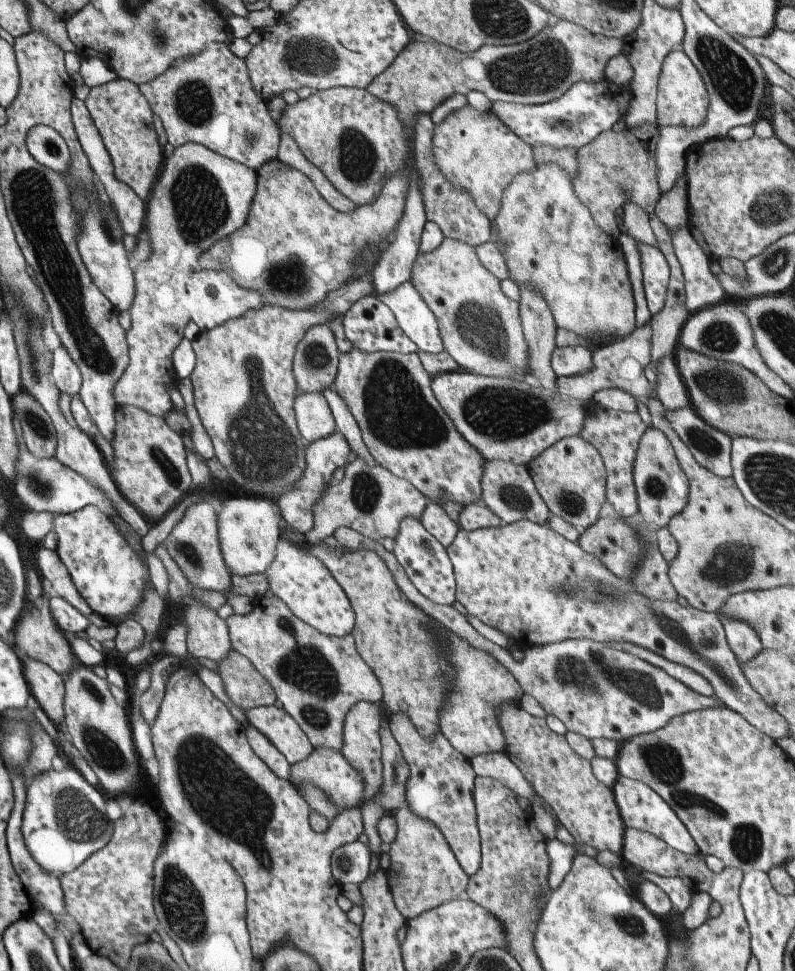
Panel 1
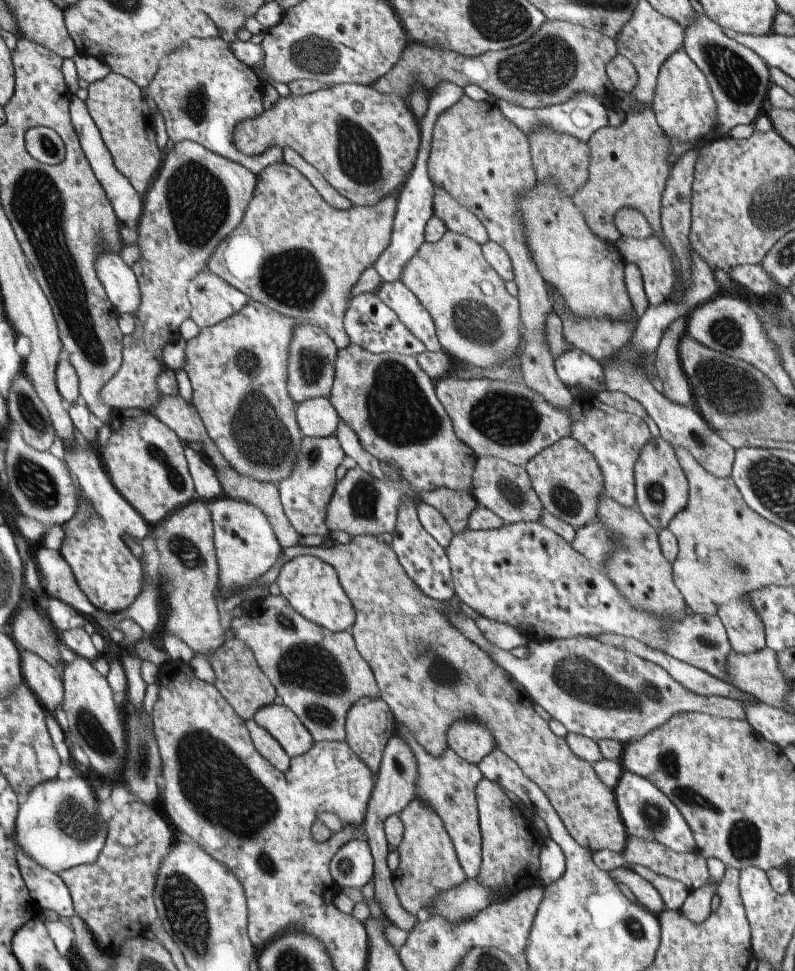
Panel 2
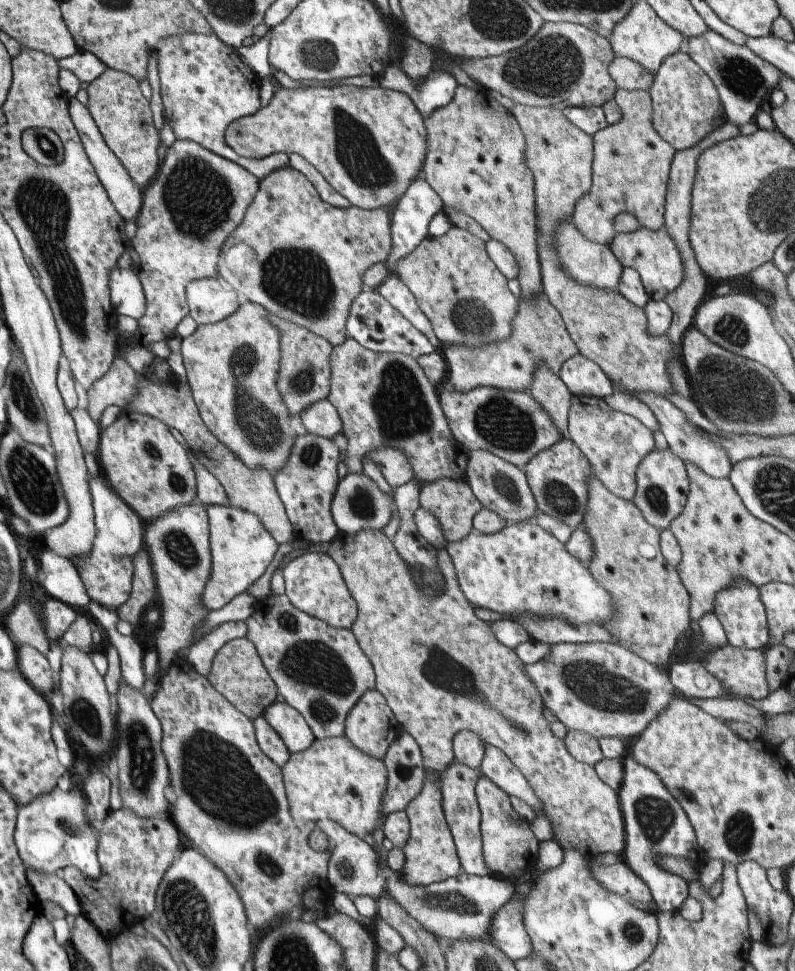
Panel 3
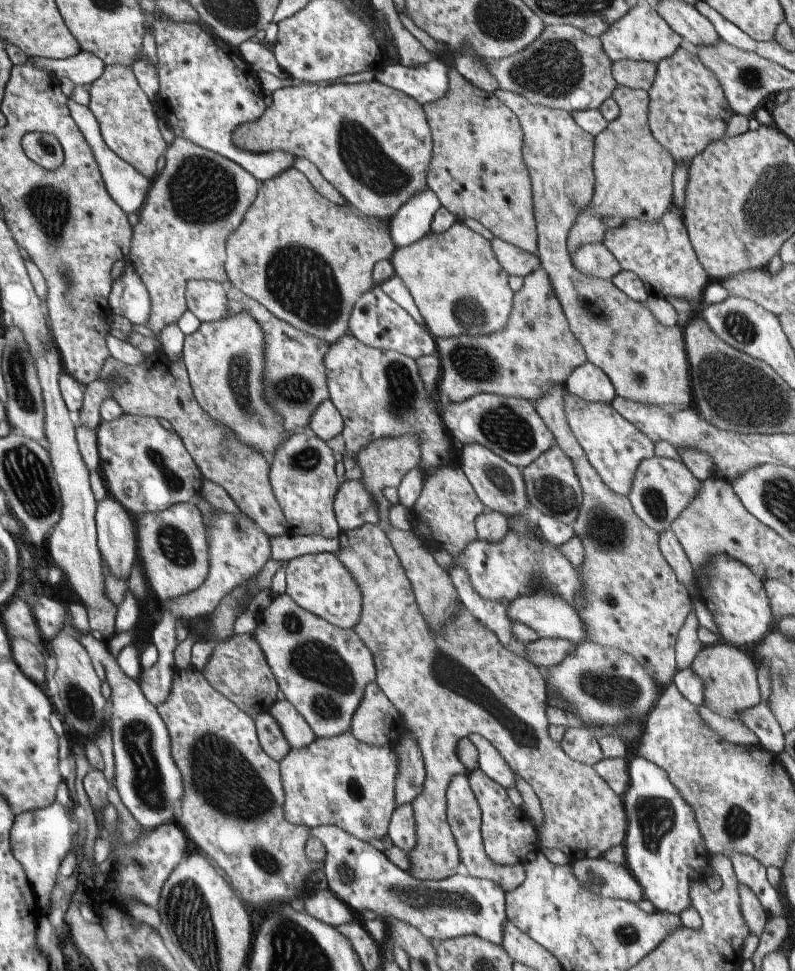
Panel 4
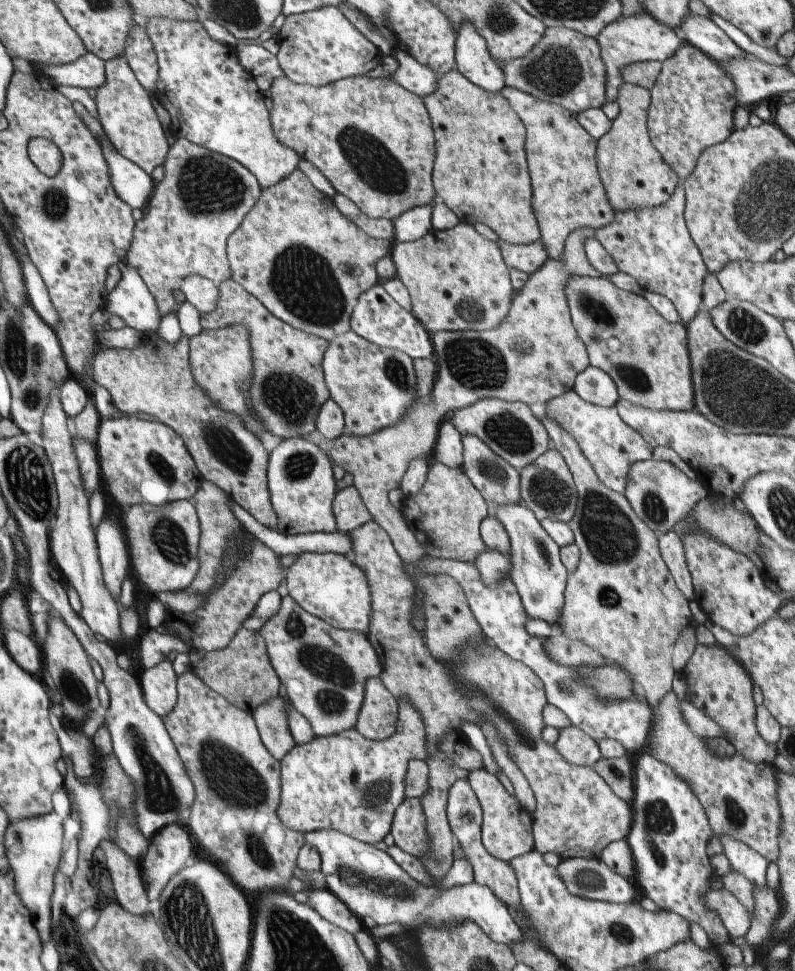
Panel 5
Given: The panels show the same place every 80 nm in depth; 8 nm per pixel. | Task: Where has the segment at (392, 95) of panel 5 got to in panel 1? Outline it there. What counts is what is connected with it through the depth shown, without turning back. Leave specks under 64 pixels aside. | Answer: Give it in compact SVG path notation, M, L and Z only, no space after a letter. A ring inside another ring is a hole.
M333 87L312 91L307 99L286 104L274 123L279 134L285 133L293 138L301 154L325 175L337 192L356 207L372 203L380 193L382 184L400 170L413 152L413 144L410 150L408 132L399 120L396 108L370 95L365 89Z

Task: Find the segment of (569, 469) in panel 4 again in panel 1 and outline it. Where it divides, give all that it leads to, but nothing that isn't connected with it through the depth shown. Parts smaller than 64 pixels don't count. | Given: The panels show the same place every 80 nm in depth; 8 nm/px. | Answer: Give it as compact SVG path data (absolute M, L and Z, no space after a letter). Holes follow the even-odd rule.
M577 435L563 437L554 442L549 448L542 450L525 466L532 478L537 494L545 503L548 511L568 522L580 533L591 526L599 516L601 505L606 501L606 472L599 453L585 439Z

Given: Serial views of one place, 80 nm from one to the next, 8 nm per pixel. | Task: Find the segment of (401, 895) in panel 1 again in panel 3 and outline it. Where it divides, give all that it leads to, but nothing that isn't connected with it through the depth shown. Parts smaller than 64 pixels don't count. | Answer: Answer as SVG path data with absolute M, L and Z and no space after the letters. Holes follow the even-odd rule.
M365 529L352 535L338 532L328 542L326 553L340 568L345 586L356 602L358 611L349 629L373 667L374 688L382 694L403 732L413 737L422 756L424 781L421 790L404 808L410 831L401 849L404 865L397 873L399 878L410 885L425 886L462 872L450 828L444 819L438 782L434 780L454 760L452 738L459 731L478 735L483 742L503 752L520 770L550 821L551 840L563 851L572 847L588 859L603 852L623 853L624 824L617 792L597 776L591 765L576 761L564 747L562 739L553 736L541 713L542 698L530 678L522 673L524 663L514 650L501 645L492 635L489 622L475 616L472 606L459 590L449 553L443 547L436 549L438 568L444 580L444 591L438 597L425 597L418 591L406 564L381 530Z

